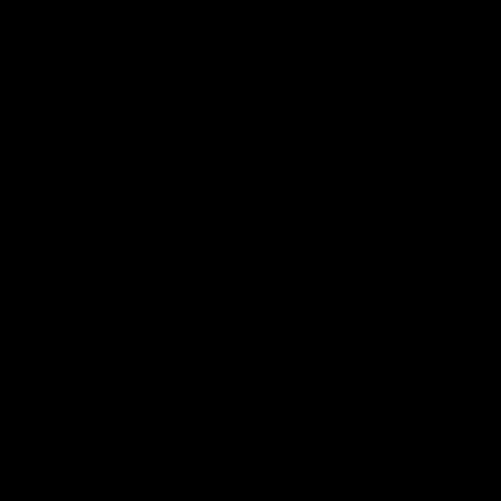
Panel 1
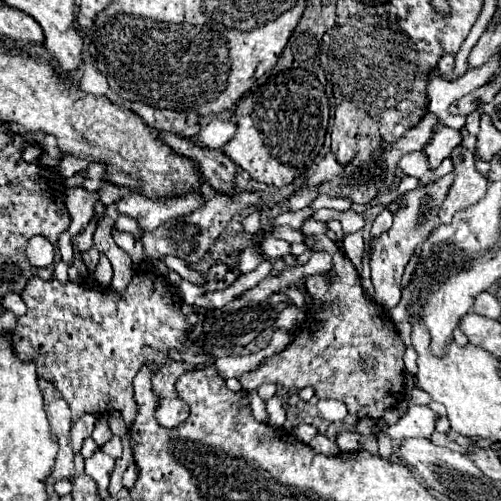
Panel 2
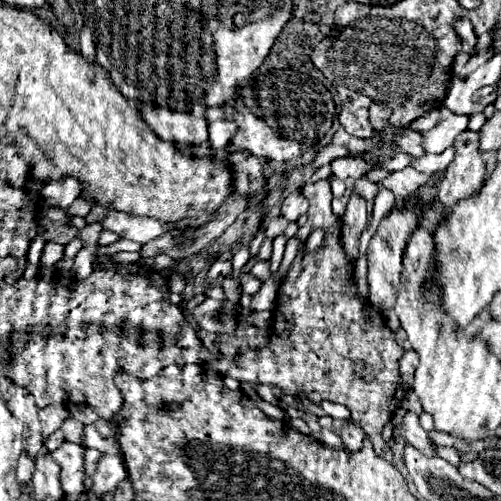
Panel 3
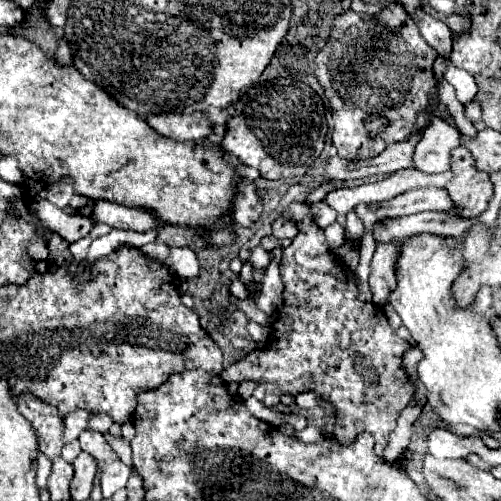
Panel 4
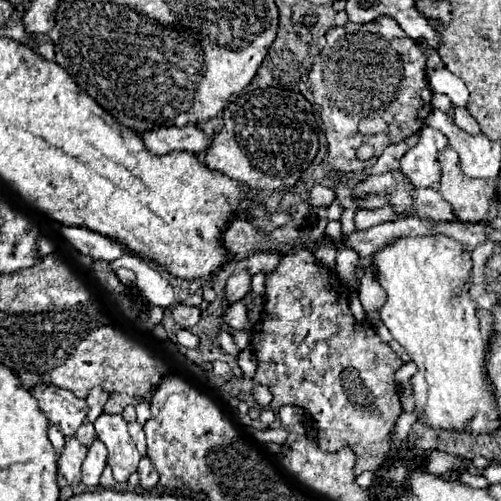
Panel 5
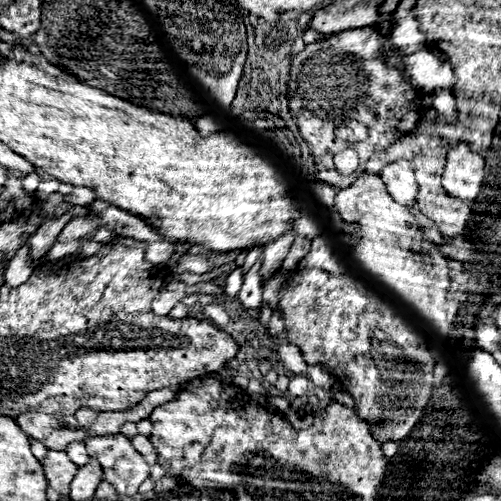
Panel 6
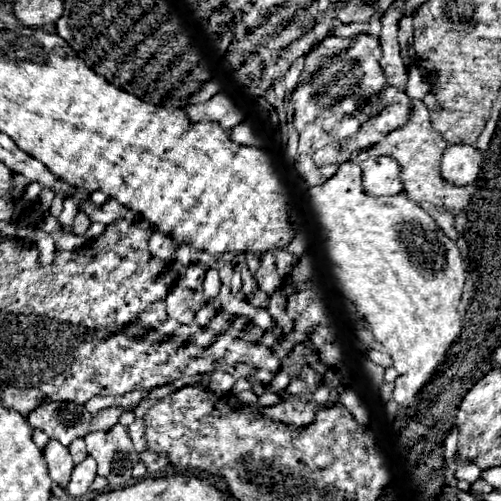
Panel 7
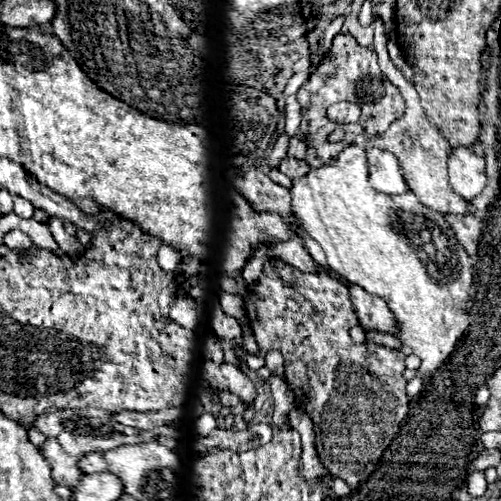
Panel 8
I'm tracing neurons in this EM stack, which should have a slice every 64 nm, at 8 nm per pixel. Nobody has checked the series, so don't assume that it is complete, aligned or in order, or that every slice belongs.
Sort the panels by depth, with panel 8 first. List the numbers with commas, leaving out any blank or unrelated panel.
8, 7, 6, 5, 4, 3, 2

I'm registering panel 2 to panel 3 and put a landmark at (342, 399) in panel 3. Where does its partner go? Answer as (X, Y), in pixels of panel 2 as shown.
(340, 395)

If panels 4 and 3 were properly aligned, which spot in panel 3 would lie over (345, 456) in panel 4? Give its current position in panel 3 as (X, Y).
(349, 454)

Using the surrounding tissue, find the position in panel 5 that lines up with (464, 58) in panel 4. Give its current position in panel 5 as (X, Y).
(460, 62)

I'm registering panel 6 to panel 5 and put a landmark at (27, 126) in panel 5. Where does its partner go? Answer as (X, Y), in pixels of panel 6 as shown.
(49, 116)

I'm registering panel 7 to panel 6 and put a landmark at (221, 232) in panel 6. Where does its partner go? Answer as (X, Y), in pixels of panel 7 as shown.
(212, 229)

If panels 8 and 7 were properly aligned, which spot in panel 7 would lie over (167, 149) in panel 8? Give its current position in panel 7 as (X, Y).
(156, 137)

